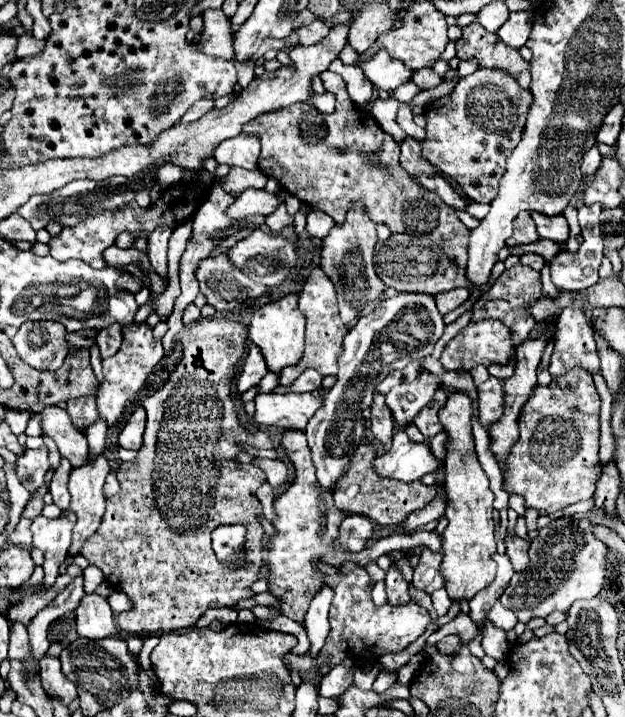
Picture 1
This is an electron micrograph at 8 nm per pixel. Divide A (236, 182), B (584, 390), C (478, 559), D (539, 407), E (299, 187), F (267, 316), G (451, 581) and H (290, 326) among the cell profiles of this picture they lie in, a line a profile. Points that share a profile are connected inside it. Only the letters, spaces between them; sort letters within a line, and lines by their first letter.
A
B D
C G
E
F H

